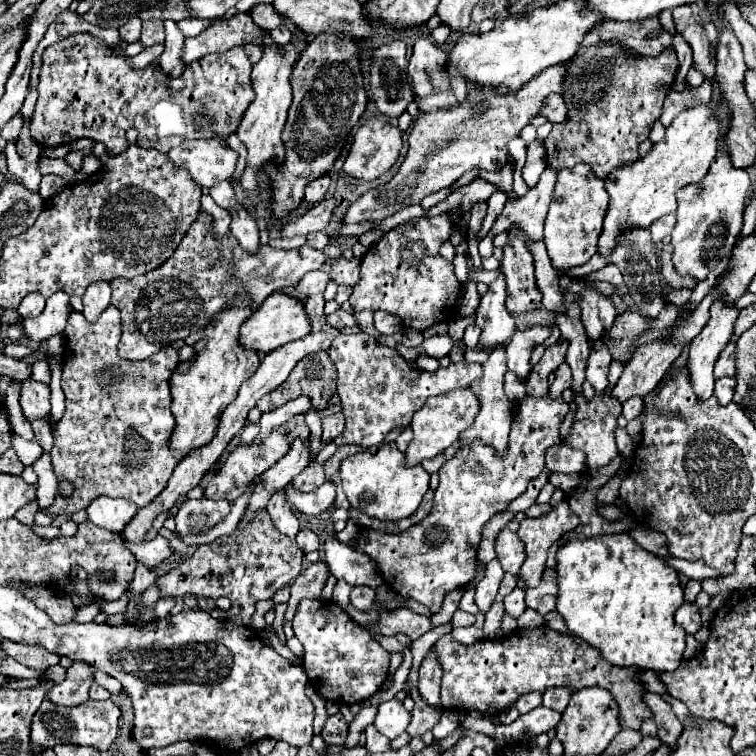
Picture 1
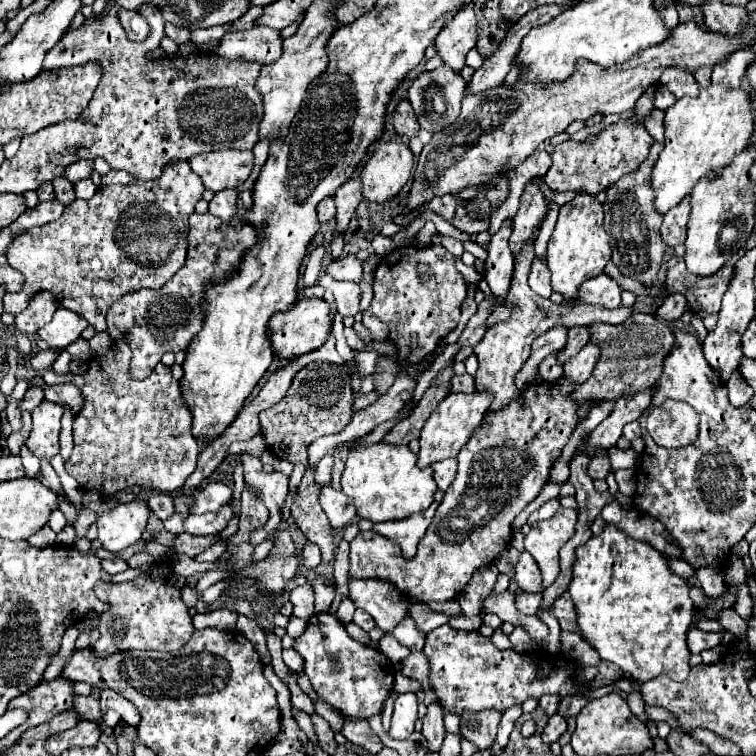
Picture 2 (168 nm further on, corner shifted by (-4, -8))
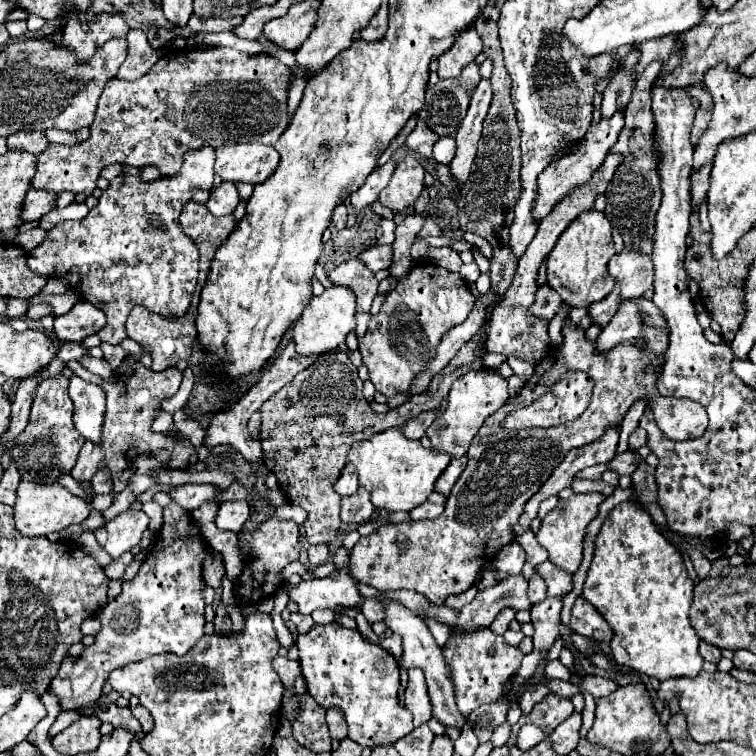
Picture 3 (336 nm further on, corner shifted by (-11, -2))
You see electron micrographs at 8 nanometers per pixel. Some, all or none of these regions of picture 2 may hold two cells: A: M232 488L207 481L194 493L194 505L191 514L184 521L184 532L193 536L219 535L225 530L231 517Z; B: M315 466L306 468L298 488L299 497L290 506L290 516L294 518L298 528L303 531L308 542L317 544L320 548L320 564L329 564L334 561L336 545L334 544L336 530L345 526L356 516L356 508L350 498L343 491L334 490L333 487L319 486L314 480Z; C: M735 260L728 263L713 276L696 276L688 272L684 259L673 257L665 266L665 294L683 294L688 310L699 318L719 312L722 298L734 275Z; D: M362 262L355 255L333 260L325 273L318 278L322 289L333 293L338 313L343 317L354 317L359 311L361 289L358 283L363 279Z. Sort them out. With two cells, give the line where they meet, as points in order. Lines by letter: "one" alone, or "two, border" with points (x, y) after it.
A: two, border (227, 505), (225, 504), (212, 512), (192, 513)
B: two, border (322, 487), (319, 490), (317, 502), (326, 515), (331, 527), (335, 530)
C: one
D: two, border (325, 274), (331, 275), (335, 279), (357, 283)

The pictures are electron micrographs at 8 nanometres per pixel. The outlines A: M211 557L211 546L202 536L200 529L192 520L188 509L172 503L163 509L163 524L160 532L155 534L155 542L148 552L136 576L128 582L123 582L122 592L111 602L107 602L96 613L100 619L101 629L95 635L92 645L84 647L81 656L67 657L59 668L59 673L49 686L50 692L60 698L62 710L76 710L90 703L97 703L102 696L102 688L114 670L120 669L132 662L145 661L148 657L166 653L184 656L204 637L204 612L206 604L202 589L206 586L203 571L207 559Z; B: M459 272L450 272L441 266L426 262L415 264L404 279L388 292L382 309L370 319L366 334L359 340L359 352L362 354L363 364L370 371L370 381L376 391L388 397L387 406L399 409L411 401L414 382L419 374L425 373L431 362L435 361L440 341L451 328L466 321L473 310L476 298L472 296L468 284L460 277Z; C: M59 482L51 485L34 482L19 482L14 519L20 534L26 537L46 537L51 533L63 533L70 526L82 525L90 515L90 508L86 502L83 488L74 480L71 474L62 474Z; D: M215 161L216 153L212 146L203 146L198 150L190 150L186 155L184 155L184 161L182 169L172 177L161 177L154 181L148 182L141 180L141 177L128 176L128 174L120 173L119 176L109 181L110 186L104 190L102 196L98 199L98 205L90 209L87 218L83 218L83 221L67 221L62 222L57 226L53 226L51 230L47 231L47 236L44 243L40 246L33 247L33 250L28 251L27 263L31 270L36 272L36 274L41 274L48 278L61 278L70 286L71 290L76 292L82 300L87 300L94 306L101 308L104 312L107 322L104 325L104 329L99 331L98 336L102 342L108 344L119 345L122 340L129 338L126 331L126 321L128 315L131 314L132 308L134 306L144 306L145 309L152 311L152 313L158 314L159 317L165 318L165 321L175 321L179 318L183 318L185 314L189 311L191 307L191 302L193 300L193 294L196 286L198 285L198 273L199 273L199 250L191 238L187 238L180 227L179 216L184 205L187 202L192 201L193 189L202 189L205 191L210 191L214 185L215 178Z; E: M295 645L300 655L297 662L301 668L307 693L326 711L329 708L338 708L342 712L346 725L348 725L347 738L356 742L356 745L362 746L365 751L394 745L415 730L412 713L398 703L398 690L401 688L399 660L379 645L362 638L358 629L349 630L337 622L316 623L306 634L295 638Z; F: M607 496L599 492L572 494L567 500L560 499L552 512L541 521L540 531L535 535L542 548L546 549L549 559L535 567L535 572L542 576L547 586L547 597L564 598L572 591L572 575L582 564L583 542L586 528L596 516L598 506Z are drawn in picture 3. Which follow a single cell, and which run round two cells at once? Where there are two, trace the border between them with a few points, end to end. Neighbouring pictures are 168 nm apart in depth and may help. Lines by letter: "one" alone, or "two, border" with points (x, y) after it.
A: one
B: one
C: two, border (58, 483), (61, 483), (69, 491), (83, 499)
D: one
E: one
F: two, border (548, 559), (560, 568), (572, 574)

